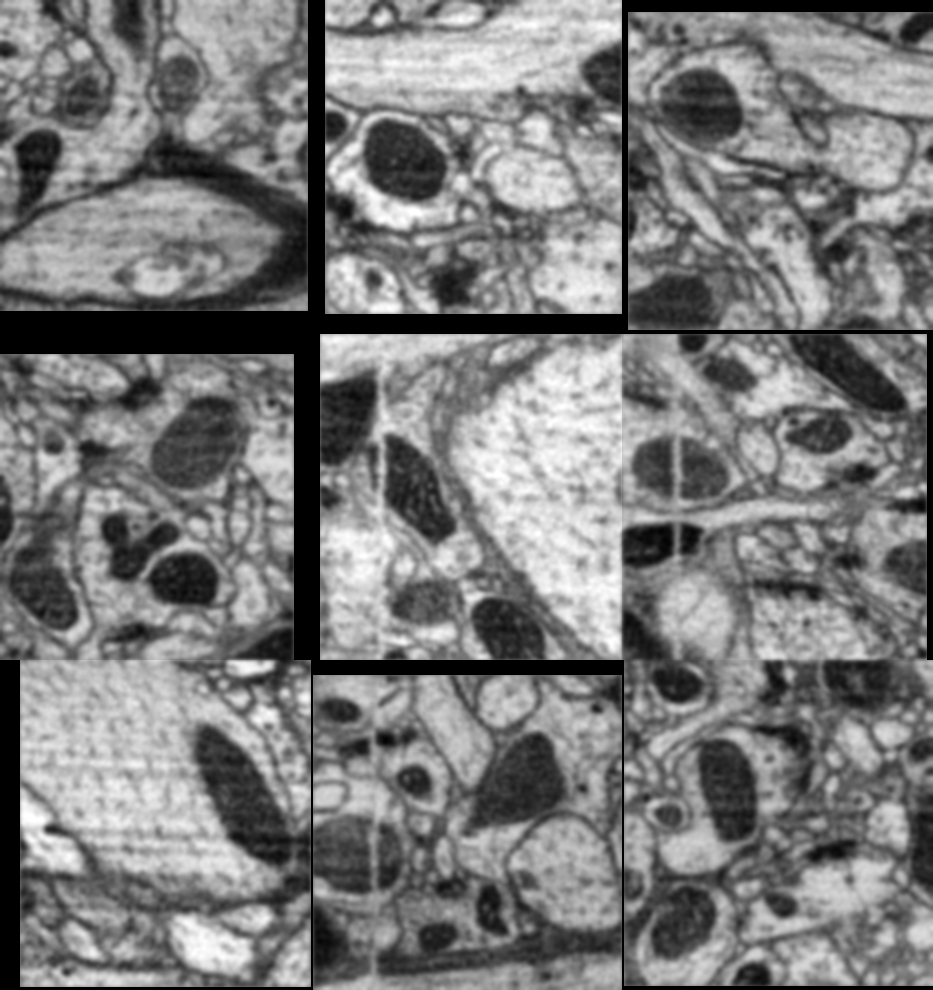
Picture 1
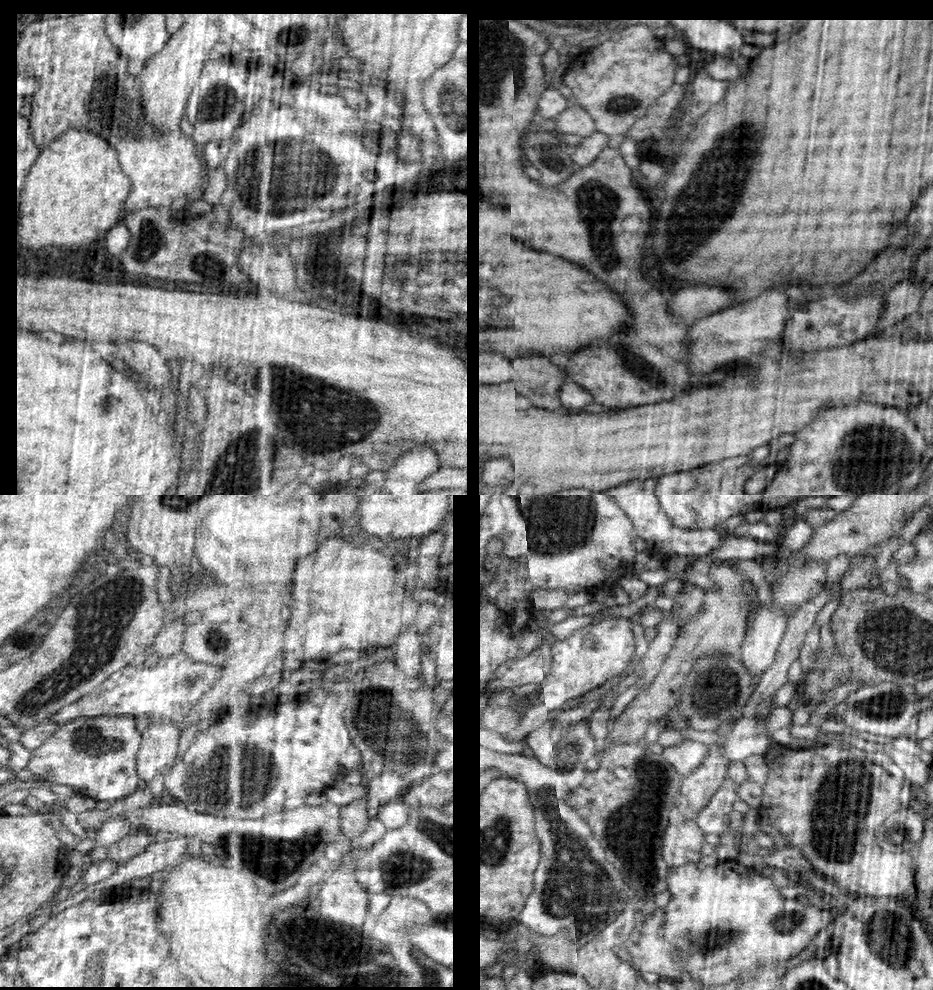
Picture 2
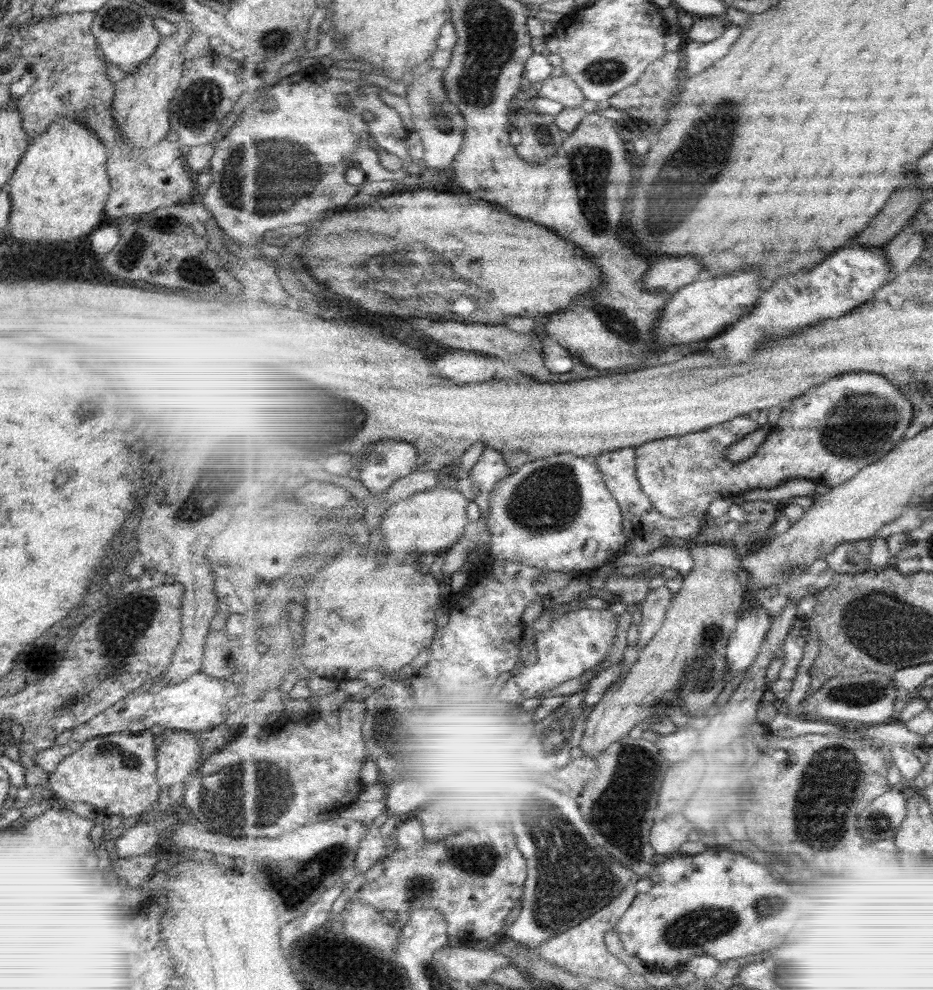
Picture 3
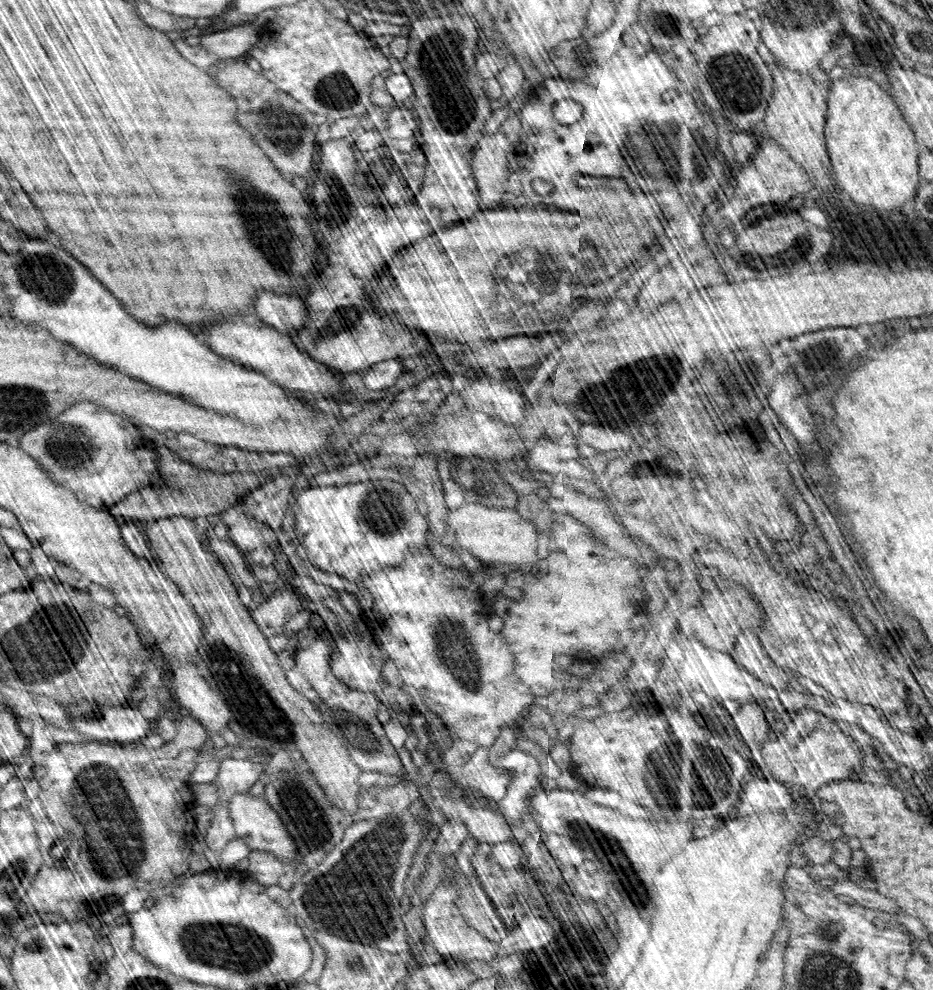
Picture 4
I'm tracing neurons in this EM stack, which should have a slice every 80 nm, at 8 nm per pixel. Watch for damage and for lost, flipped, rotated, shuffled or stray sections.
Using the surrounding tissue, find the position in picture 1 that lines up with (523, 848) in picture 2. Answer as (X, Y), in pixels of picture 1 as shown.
(93, 556)

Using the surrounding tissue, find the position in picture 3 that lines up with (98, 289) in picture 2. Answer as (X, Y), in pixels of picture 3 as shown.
(82, 290)

